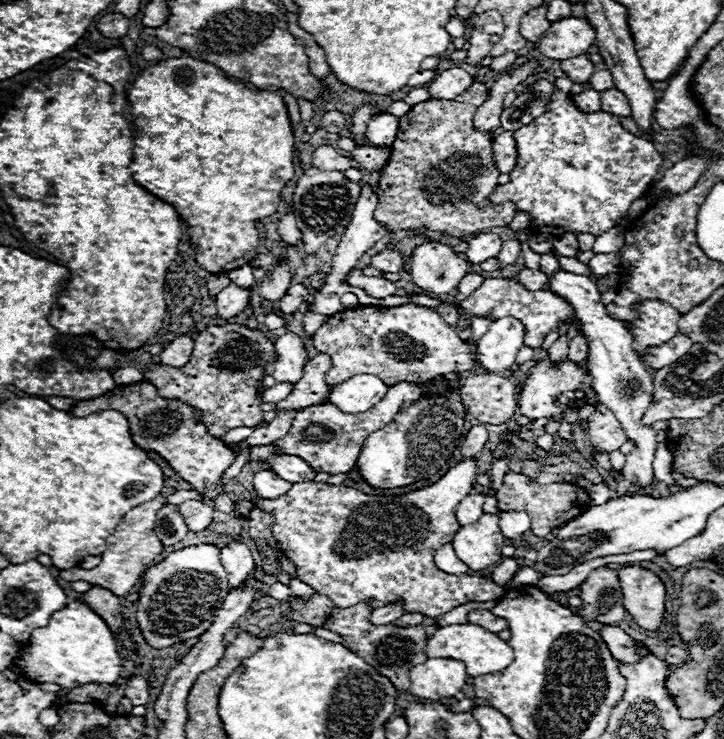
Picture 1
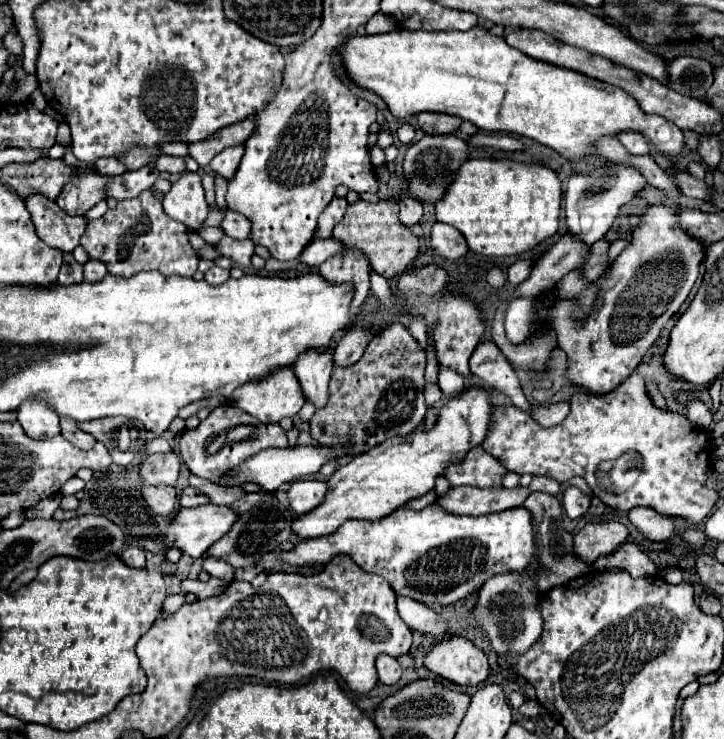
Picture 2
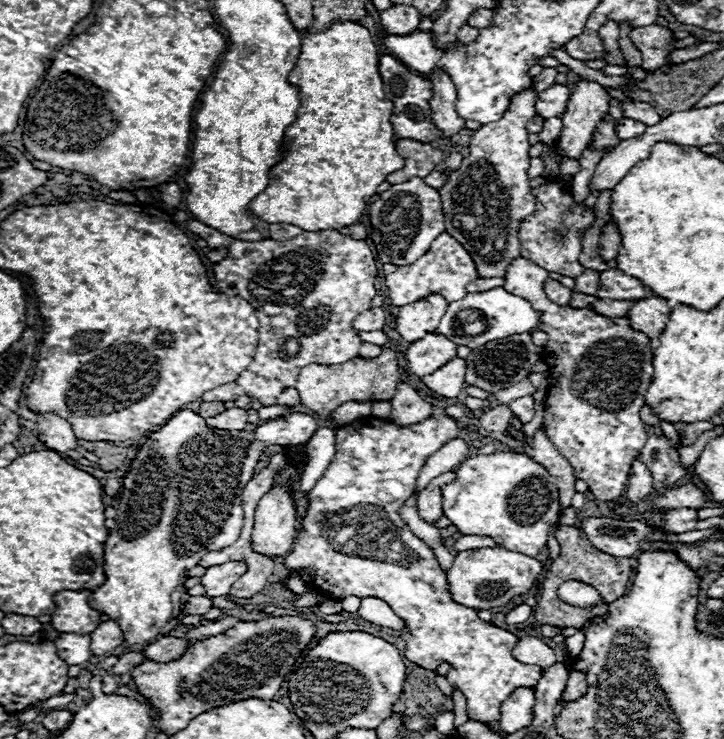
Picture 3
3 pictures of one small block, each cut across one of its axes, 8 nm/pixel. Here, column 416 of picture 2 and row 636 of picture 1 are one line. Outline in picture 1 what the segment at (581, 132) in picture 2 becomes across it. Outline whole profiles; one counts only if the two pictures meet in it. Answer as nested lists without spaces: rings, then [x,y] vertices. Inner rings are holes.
[[[80,598],[56,610],[44,628],[36,628],[28,638],[24,650],[20,650],[16,670],[36,684],[52,682],[62,688],[78,688],[82,684],[114,684],[120,676],[120,652],[118,642],[106,622]]]

